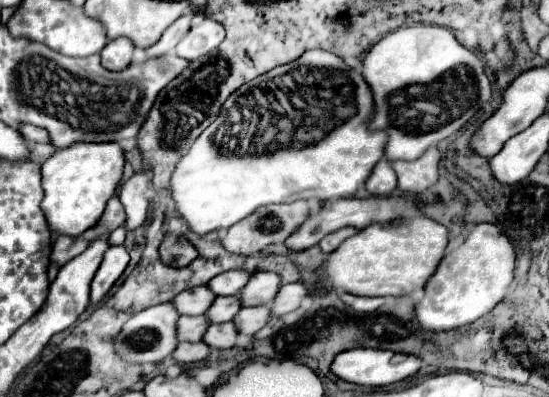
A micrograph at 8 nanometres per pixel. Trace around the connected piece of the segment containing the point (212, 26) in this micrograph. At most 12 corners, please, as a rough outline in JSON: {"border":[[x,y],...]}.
{"border":[[199,19],[175,53],[195,61],[225,37],[221,23]]}

